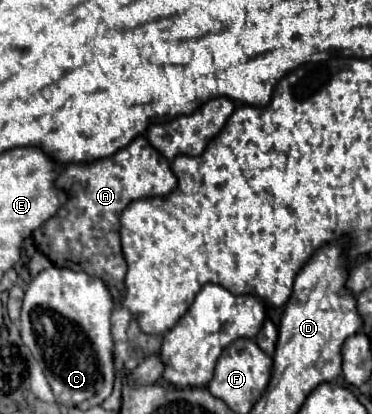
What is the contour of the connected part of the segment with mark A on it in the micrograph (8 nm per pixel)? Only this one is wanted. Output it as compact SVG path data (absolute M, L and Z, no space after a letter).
M137 136L131 144L109 158L59 168L55 188L67 192L67 202L31 234L35 248L57 268L87 272L101 278L107 288L125 292L127 264L121 250L119 218L129 202L167 196L177 188L177 178L171 172L169 160L163 158L145 136Z

